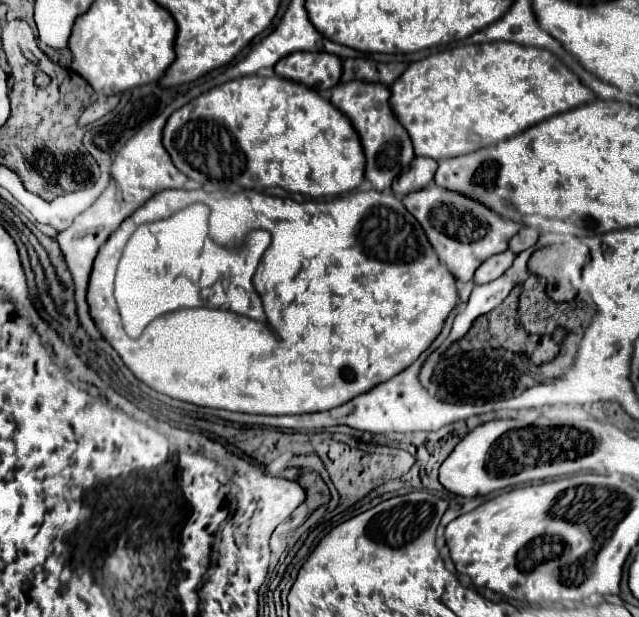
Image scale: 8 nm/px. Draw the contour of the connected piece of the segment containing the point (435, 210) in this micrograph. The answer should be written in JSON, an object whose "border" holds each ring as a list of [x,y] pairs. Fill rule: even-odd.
{"border":[[[428,184],[424,190],[406,194],[402,202],[408,212],[414,214],[414,218],[422,224],[440,260],[462,282],[472,280],[476,268],[486,258],[508,250],[510,238],[522,228],[520,222],[500,218],[500,214],[488,210],[488,206],[480,206],[480,202],[472,202],[472,198],[464,198],[462,194],[452,194],[452,190],[440,190],[436,184]],[[458,226],[462,226],[462,232]]]}

